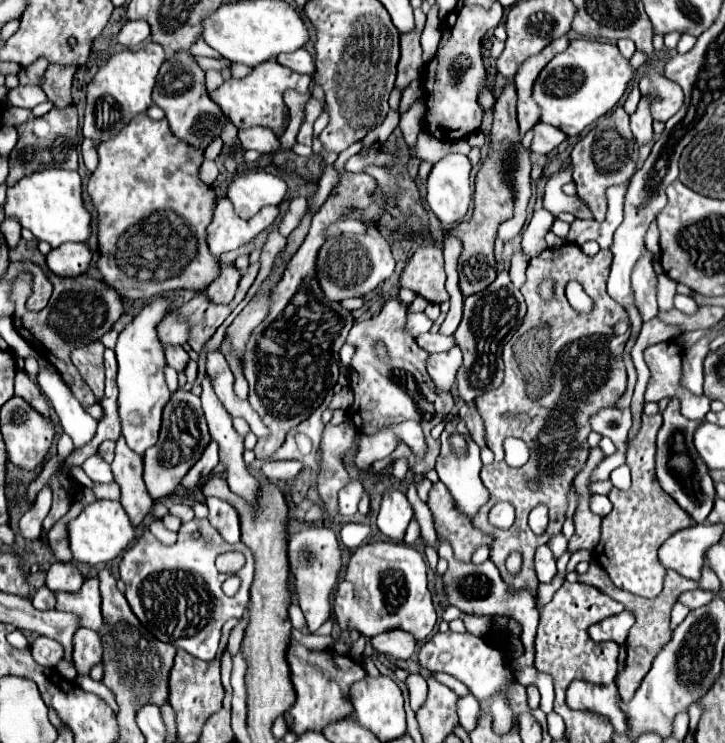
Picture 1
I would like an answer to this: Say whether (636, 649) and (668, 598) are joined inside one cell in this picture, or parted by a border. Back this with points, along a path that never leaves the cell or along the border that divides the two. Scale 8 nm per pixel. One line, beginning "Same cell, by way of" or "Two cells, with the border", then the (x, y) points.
Same cell, by way of (634, 648)

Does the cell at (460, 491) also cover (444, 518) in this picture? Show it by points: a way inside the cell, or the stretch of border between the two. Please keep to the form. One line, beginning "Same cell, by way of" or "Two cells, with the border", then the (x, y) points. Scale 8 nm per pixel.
Two cells, with the border (440, 480), (447, 487), (448, 494), (452, 497), (452, 504), (454, 504), (456, 510), (464, 513), (468, 520), (472, 520)

